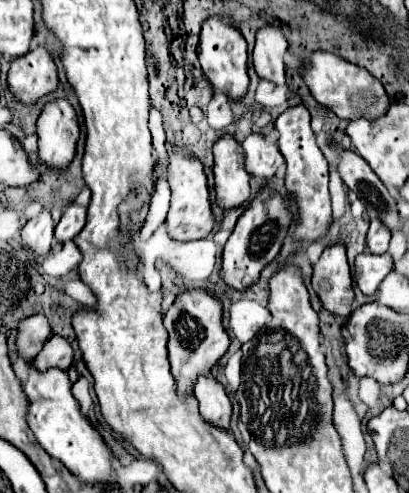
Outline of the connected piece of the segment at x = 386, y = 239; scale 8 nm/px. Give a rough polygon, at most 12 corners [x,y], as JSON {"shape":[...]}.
{"shape":[[370,221],[366,235],[368,251],[386,253],[390,231],[378,221]]}

